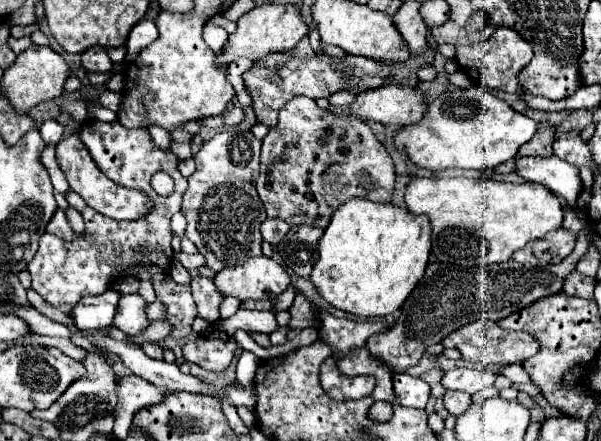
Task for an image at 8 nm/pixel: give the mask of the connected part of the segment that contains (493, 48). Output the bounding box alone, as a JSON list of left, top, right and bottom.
[456,26,532,92]

